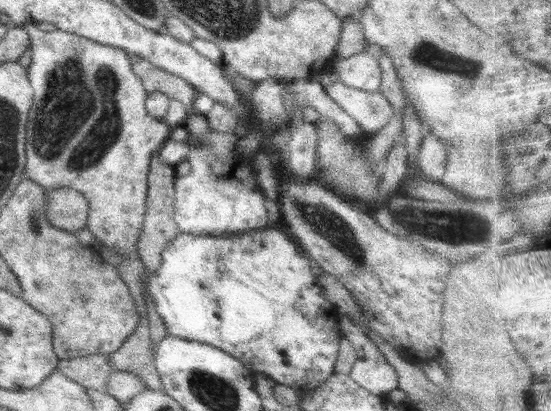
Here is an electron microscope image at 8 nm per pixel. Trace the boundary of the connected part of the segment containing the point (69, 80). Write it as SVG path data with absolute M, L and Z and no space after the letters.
M34 22L24 23L21 27L31 36L31 63L27 67L27 75L33 88L33 105L26 128L28 138L24 177L45 189L73 188L81 192L88 201L86 232L89 237L95 238L97 244L110 248L121 258L116 268L120 280L128 286L134 297L135 307L141 318L132 336L126 339L116 353L109 355L109 363L114 371L127 370L137 374L144 381L146 389L165 392L155 367L155 354L150 346L152 341L143 295L143 279L147 270L138 257L138 238L146 218L145 200L151 154L160 150L169 138L172 128L146 110L145 100L148 93L132 70L132 57L125 50L106 46L58 28L54 31L41 31Z

